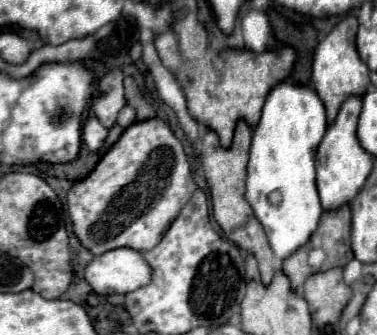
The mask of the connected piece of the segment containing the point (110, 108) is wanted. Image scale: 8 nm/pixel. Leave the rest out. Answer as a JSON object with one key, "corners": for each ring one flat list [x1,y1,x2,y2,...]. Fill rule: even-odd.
{"corners":[[114,69,108,71,102,79,100,79,100,95,94,99,94,115,100,119,100,123,104,127,112,127,116,123,116,117,120,113,120,109,126,105,124,99,124,87,122,87,122,71]]}

